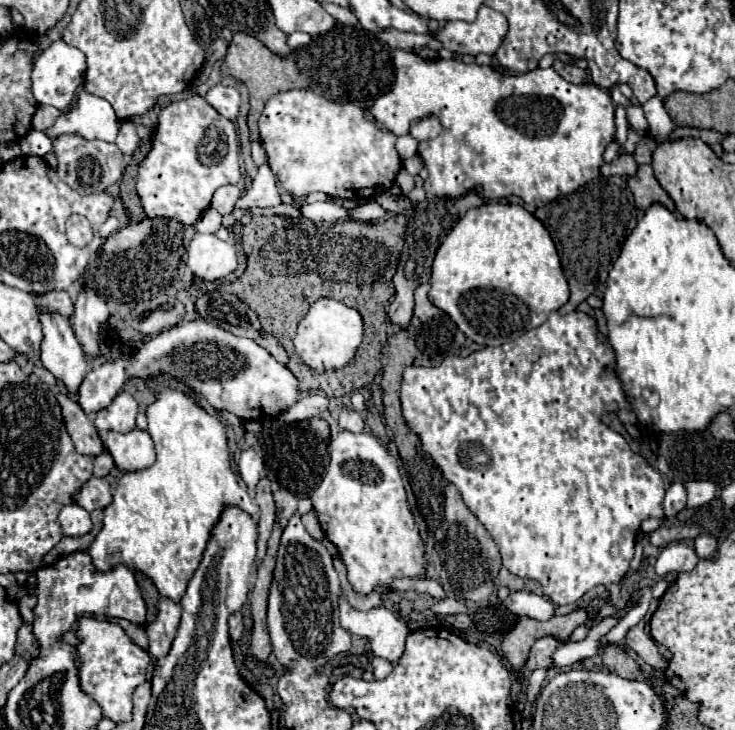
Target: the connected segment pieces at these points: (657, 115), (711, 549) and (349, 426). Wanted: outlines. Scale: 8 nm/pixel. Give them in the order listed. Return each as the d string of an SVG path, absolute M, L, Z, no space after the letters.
M653 97L643 105L645 119L649 121L649 133L657 139L657 143L665 141L667 135L673 131L673 123L667 117L667 111L663 109L663 103L659 97Z
M699 535L695 539L695 551L701 559L709 559L715 555L717 551L717 541L711 537L711 535Z
M345 407L339 415L339 427L341 429L347 429L351 433L361 433L365 429L365 421L363 421L363 415L351 407Z

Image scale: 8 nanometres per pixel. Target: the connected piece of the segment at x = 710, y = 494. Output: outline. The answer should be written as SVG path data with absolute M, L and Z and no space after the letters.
M693 479L693 481L685 483L685 489L689 495L687 507L691 507L691 509L697 509L699 505L705 505L716 497L716 486L711 481L695 481Z

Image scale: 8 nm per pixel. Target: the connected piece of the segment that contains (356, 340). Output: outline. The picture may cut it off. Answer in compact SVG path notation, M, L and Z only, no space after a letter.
M321 297L311 303L307 315L301 319L293 335L297 355L303 359L305 365L311 365L311 369L321 373L329 369L347 367L353 361L361 341L363 341L363 317L359 315L359 311L327 297Z

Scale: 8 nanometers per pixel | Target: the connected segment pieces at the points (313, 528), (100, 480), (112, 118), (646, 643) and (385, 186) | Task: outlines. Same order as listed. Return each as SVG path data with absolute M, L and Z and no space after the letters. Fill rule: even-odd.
M312 509L309 513L301 515L302 523L305 526L307 532L311 535L315 540L321 541L325 534L319 525L319 521L317 519L317 515L315 510Z
M91 477L87 485L79 493L75 493L77 505L81 505L87 511L93 509L105 509L111 503L111 487L105 477Z
M83 85L77 87L75 103L67 113L61 113L57 121L45 131L51 139L59 135L81 135L83 139L93 139L93 133L101 133L103 141L115 141L121 127L109 101L95 97L85 91Z
M639 621L635 627L629 629L629 633L625 635L625 645L629 645L629 649L633 649L645 663L649 663L653 669L661 669L665 671L667 661L661 659L655 641L647 635L645 631L645 621Z
M307 89L271 97L259 117L259 133L269 167L295 199L315 191L341 199L367 199L389 191L401 169L395 153L397 137L391 131L371 123L361 107L327 101Z

